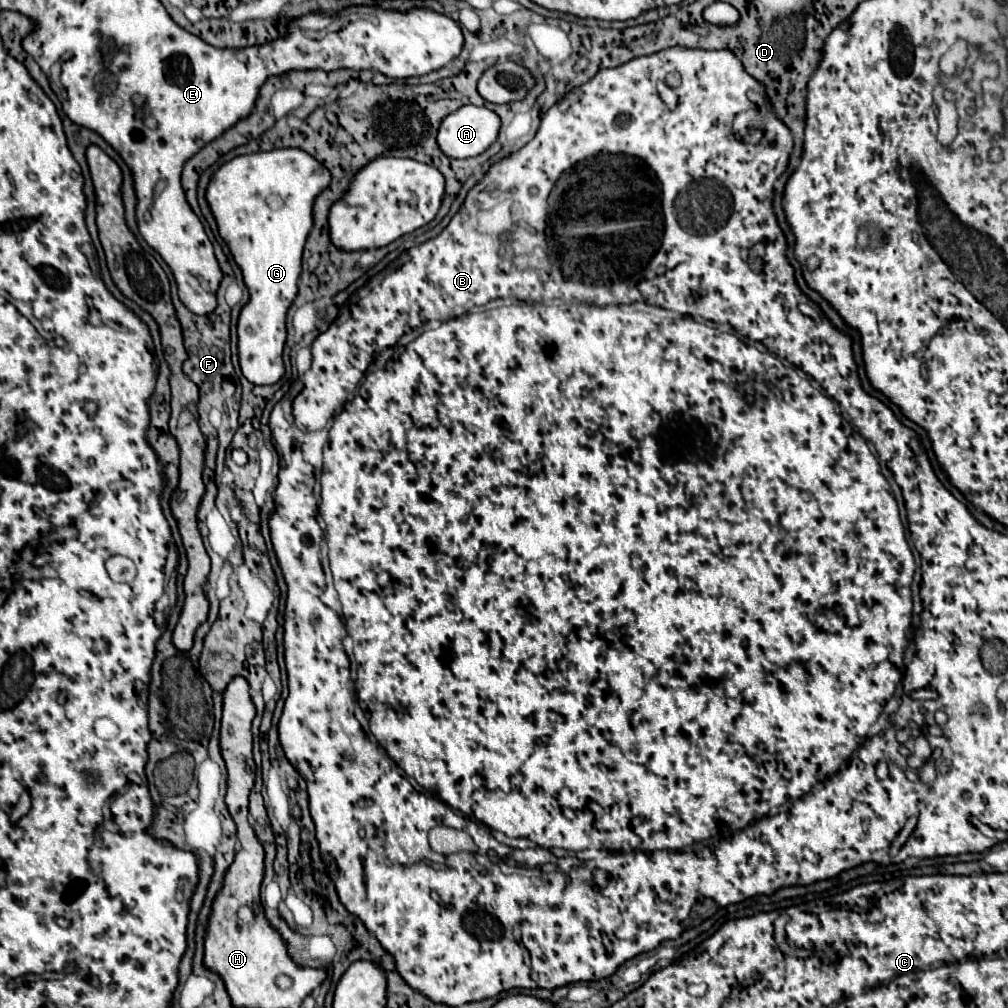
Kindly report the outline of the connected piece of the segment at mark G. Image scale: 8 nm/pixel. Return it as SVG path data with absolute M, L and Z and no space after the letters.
M276 148L270 152L236 156L222 164L206 188L206 200L218 222L218 232L228 244L234 262L240 266L250 292L250 300L238 318L238 360L242 374L252 384L276 384L284 374L282 348L286 340L286 312L298 292L302 250L312 228L312 204L328 184L330 172L310 154L298 148Z

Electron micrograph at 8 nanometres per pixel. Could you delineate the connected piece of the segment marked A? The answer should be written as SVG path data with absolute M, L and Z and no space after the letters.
M462 106L448 114L438 130L438 148L450 158L472 158L496 142L500 118L480 106Z

